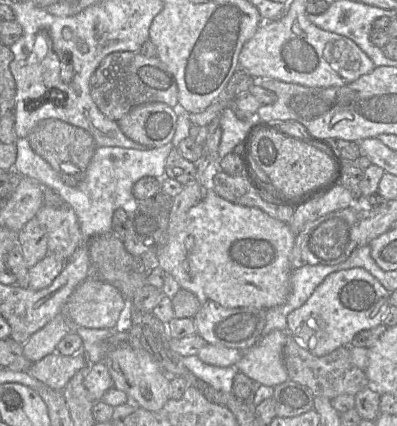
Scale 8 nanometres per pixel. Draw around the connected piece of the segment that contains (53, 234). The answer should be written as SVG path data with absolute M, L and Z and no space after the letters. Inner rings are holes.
M43 204L34 218L46 229L49 255L61 256L69 260L80 246L88 245L83 239L77 216L68 205L53 207Z

